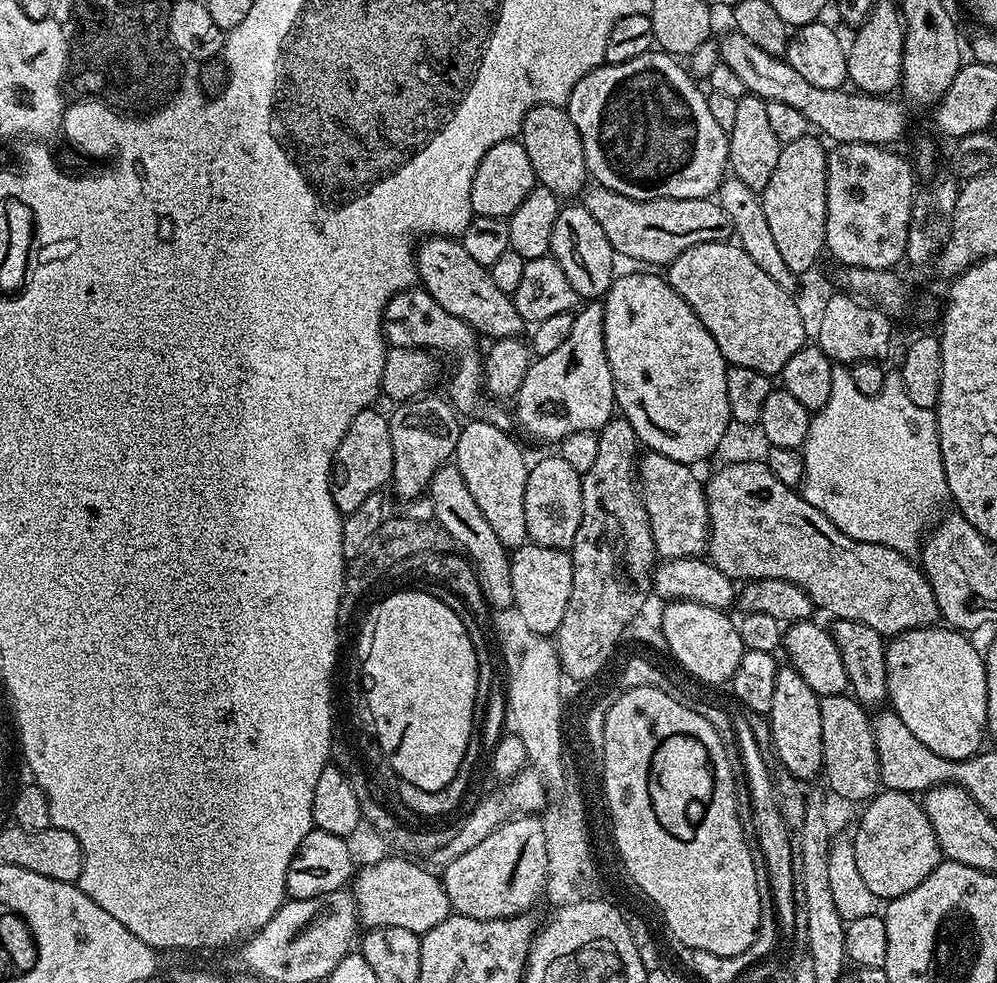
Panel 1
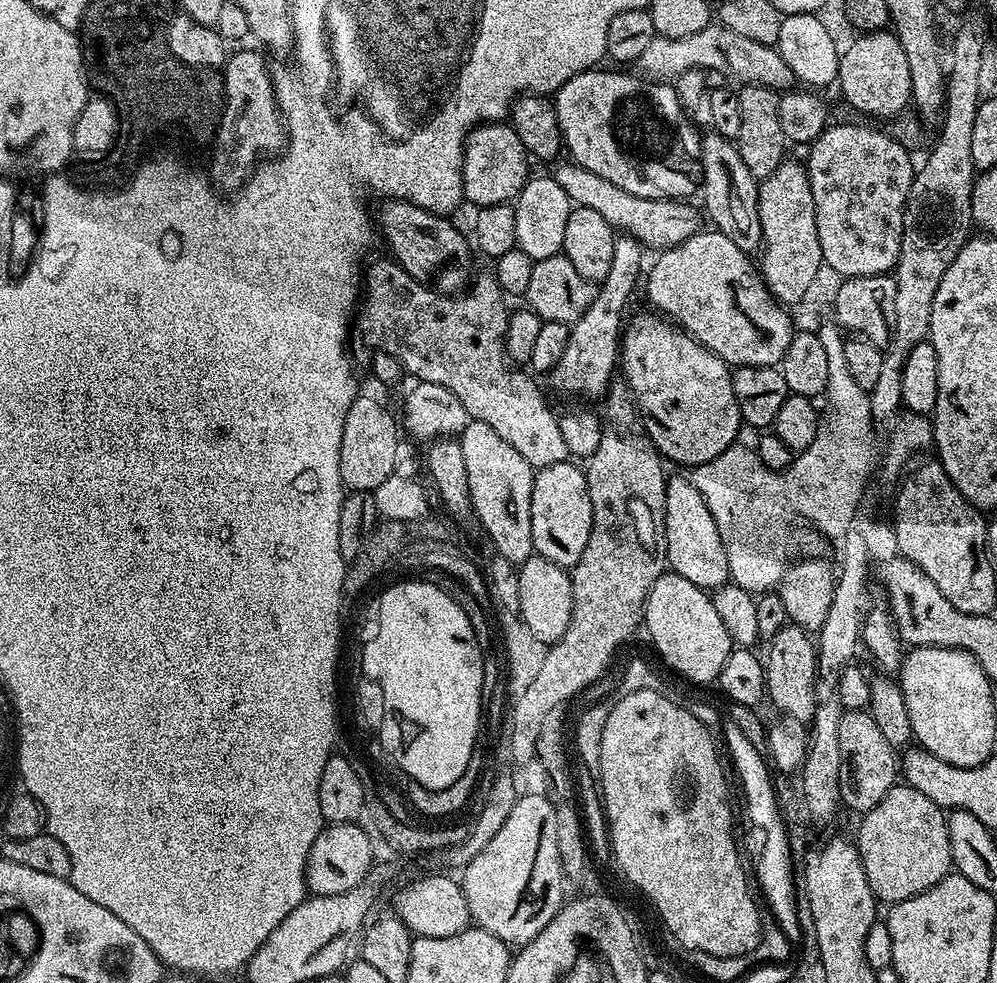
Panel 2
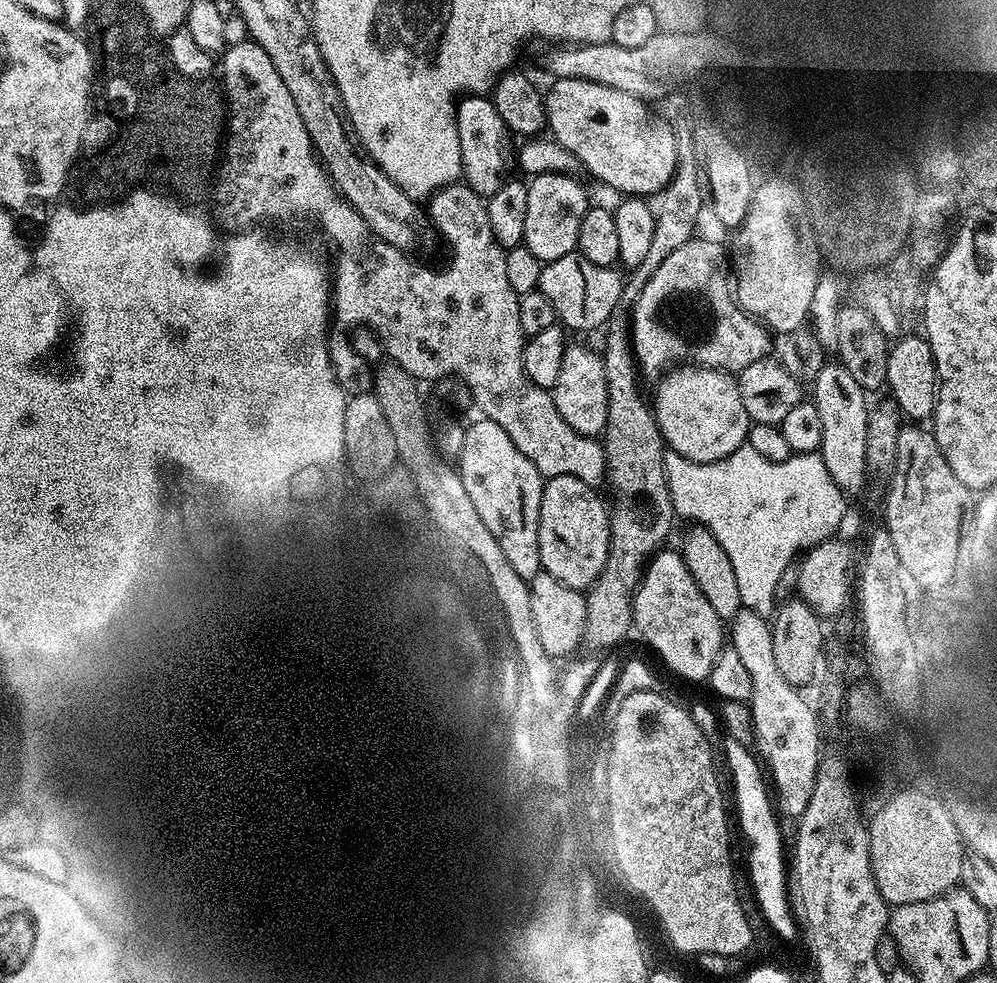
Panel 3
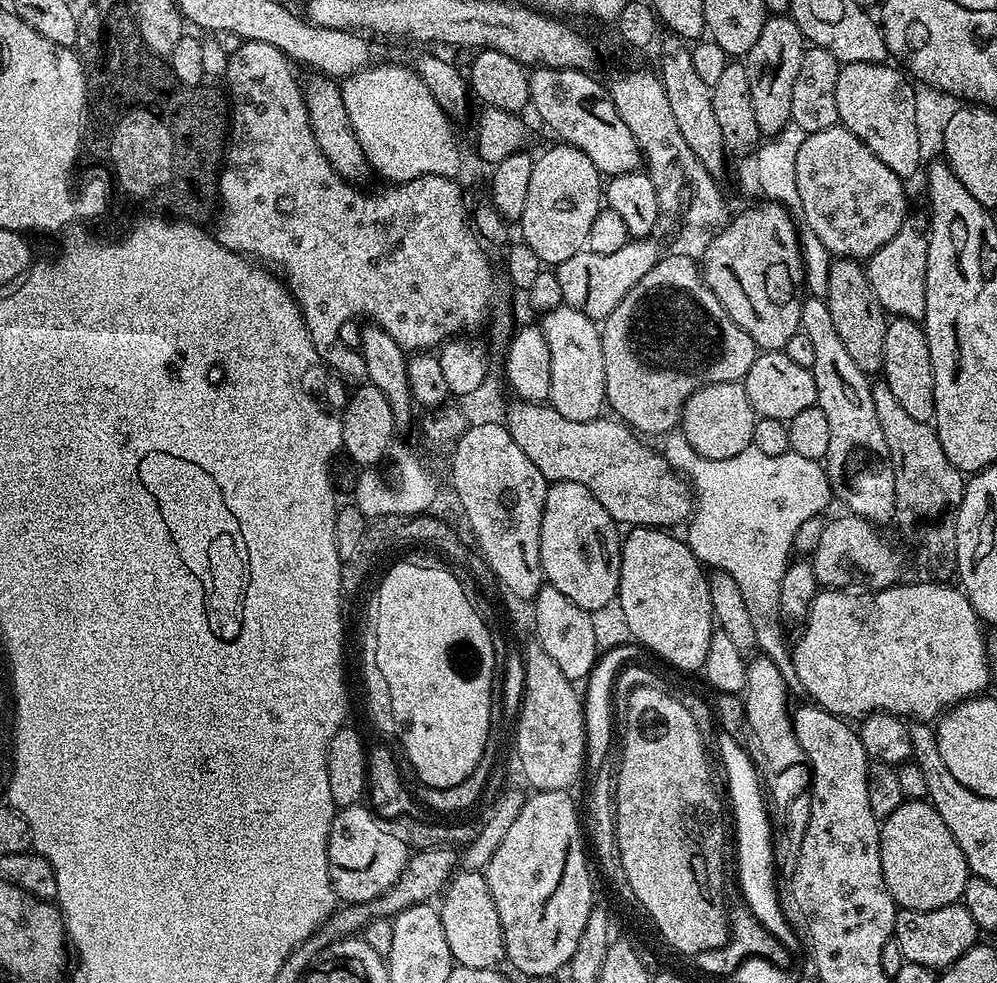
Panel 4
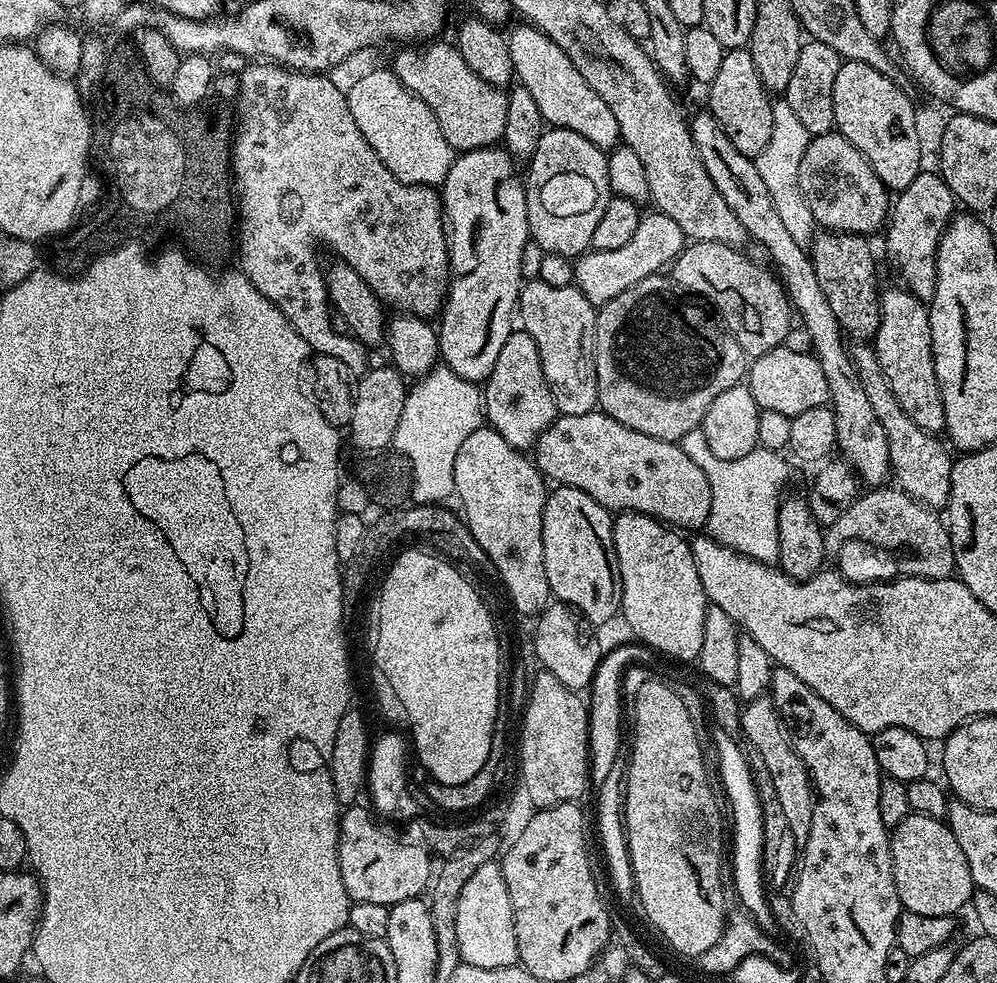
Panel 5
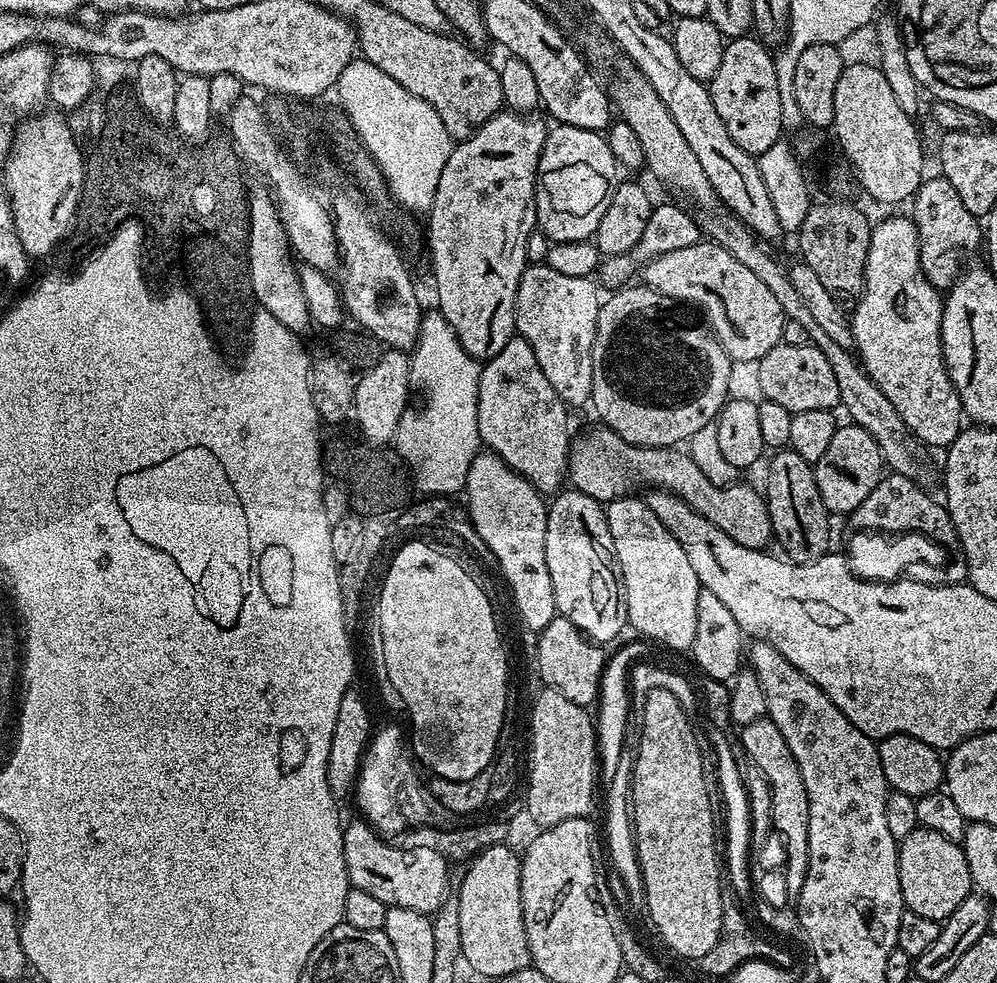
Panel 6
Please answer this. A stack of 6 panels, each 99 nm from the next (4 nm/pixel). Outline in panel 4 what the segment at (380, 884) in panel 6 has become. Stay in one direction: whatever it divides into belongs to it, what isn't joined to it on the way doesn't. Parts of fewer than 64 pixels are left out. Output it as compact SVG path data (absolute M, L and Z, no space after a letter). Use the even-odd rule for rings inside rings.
M358 803L351 804L348 808L339 809L335 818L332 819L328 835L330 882L332 889L336 891L337 901L344 904L365 904L378 898L383 892L390 890L390 886L394 886L394 882L398 882L398 874L402 874L409 855L408 845L403 844L400 839L394 838L394 834L390 834L388 827L381 823L371 807Z

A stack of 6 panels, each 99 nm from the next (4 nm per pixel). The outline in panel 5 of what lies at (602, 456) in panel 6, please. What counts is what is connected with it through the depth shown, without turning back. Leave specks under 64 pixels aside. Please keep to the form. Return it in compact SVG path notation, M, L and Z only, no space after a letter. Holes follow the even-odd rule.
M597 410L573 416L557 415L556 421L540 433L534 445L535 452L534 463L540 469L541 476L549 481L556 480L552 482L565 488L577 488L590 494L594 502L613 514L637 512L643 516L652 516L676 530L703 529L707 525L712 501L710 482L706 482L706 474L702 474L694 458L687 457L679 443L638 434L638 430L630 430L630 426L622 426L614 422L614 418Z

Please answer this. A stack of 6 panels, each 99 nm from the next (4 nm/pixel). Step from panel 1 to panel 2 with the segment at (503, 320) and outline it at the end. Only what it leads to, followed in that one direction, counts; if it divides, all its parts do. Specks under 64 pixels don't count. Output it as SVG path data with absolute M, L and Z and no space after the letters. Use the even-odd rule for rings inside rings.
M388 198L383 201L378 216L378 228L384 231L391 259L406 270L418 282L437 292L459 294L467 289L472 272L473 249L470 240L463 236L449 217L444 214L428 212L422 206L411 204L408 200Z

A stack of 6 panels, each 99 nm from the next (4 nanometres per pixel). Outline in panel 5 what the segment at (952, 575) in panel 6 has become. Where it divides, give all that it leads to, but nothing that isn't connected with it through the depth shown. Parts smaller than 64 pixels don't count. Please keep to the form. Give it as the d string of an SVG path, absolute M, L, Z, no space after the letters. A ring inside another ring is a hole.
M881 486L857 495L852 504L826 532L829 545L839 546L850 539L872 543L874 547L905 548L920 559L919 571L925 580L947 580L956 572L956 559L947 523L941 513L910 498L899 486Z

